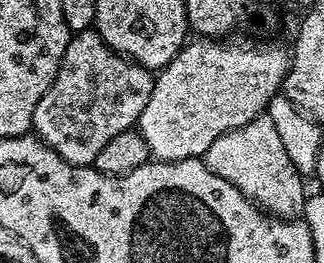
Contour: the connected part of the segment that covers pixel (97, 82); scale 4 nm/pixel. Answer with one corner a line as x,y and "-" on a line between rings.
76,31
65,49
65,57
61,57
53,85
37,101
31,122
34,134
65,161
78,167
94,164
105,141
138,124
154,84
152,72
117,54
98,31

